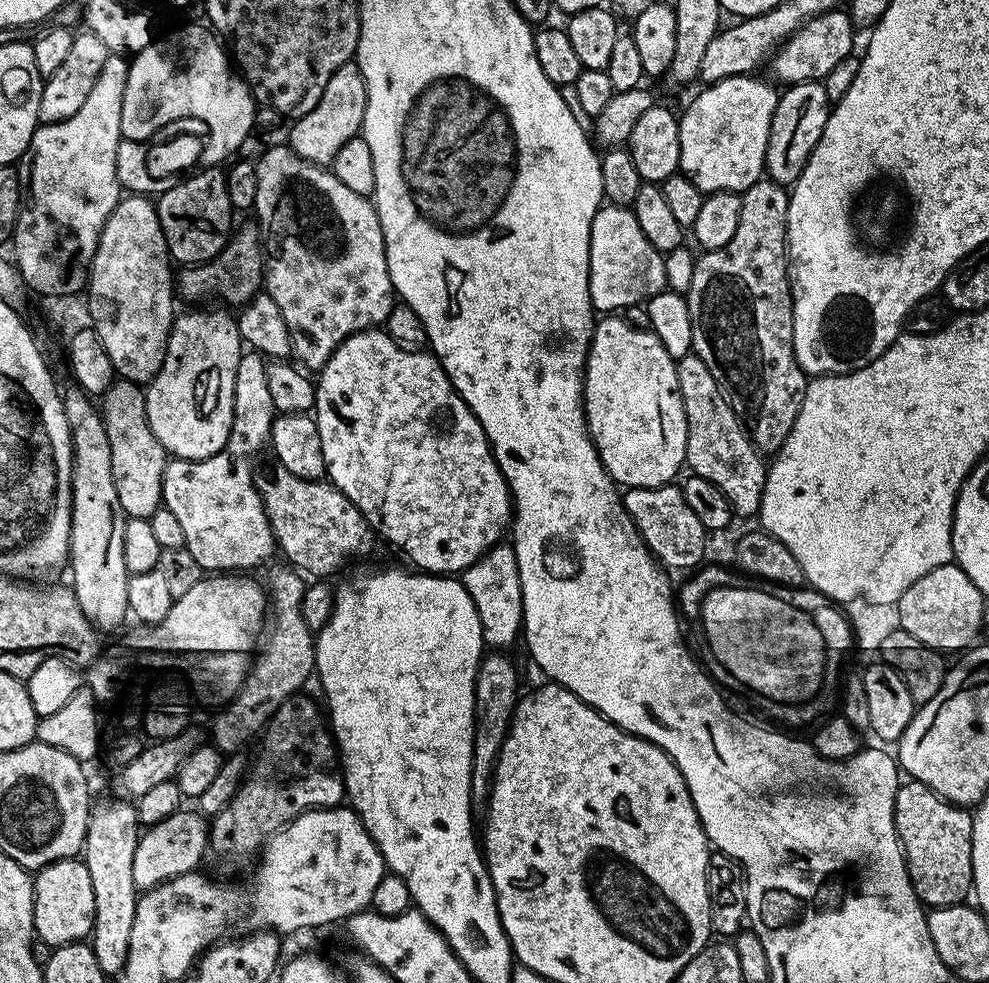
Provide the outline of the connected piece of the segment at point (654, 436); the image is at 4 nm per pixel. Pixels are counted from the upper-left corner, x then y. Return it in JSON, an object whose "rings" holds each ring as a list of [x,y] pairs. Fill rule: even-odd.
{"rings":[[[608,314],[603,317],[604,320],[595,325],[592,329],[592,345],[588,348],[588,363],[584,365],[584,417],[588,419],[588,433],[592,436],[592,441],[596,443],[596,449],[600,455],[600,460],[604,464],[604,469],[612,475],[617,485],[625,489],[630,488],[660,488],[663,484],[671,484],[677,478],[680,467],[685,467],[686,461],[686,438],[688,437],[688,427],[686,426],[686,414],[682,406],[680,397],[680,383],[676,373],[676,361],[662,346],[662,342],[656,337],[655,332],[647,327],[635,328],[632,324],[627,324],[624,320],[619,320],[619,315]]]}

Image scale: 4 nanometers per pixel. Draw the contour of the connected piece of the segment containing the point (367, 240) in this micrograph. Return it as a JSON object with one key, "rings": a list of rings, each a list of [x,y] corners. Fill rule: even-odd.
{"rings":[[[287,146],[265,147],[255,165],[258,194],[254,213],[264,235],[262,252],[266,257],[262,264],[262,288],[278,302],[278,310],[282,310],[295,359],[305,369],[319,370],[343,340],[356,332],[376,330],[388,323],[394,289],[376,206],[369,197],[342,186],[327,167],[304,160]]]}

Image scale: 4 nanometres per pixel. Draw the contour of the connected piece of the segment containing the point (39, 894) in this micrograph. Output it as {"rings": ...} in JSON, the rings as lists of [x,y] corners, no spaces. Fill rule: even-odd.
{"rings":[[[83,859],[59,860],[47,864],[35,873],[32,885],[34,898],[34,932],[47,944],[59,946],[74,944],[91,937],[96,922],[94,886],[90,882],[90,870]]]}

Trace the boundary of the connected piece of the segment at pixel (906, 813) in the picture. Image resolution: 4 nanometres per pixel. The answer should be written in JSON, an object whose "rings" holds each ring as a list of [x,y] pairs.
{"rings":[[[908,778],[896,795],[894,818],[904,845],[908,873],[921,901],[941,908],[965,903],[972,892],[973,813],[967,807],[942,799],[930,786]]]}

